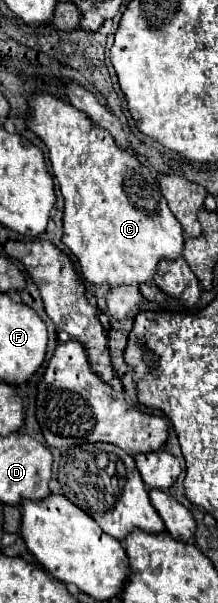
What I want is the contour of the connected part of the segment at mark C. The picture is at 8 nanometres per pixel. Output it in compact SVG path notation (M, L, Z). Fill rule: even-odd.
M33 94L31 108L33 114L29 116L27 126L49 148L51 168L65 198L63 244L75 254L85 280L97 286L107 284L109 288L153 284L157 264L161 260L181 258L185 246L183 226L169 210L167 200L159 190L157 176L147 166L141 166L131 154L123 152L107 130L93 126L93 122L71 104L51 94Z

